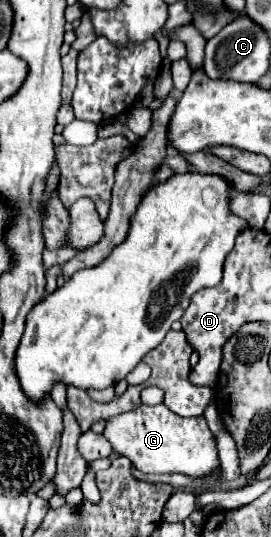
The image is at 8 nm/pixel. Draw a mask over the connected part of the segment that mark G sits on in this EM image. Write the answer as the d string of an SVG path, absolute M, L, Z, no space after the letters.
M164 404L156 406L140 406L134 412L124 412L108 420L108 426L104 430L106 440L112 444L116 454L126 456L140 472L146 474L184 474L190 476L192 480L202 480L210 474L218 474L222 478L220 462L218 462L218 452L216 452L216 440L212 432L208 430L208 424L204 418L180 418L174 412L170 412Z

